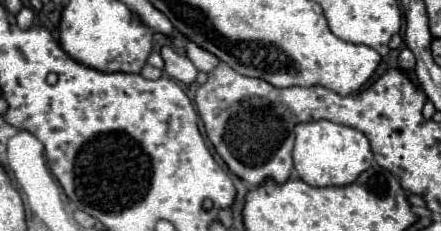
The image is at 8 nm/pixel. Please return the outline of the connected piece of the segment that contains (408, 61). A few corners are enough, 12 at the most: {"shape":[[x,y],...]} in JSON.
{"shape":[[402,48],[398,62],[400,68],[412,70],[416,58],[410,48]]}

